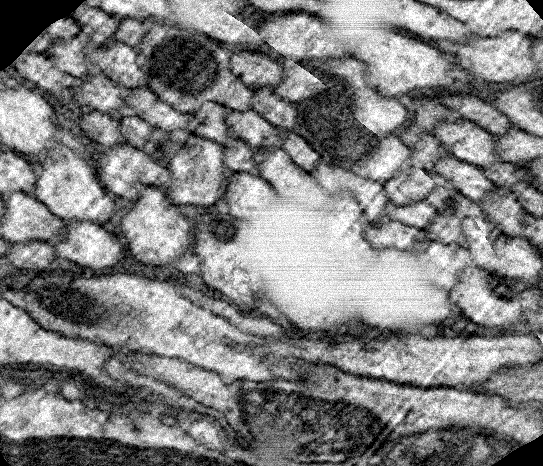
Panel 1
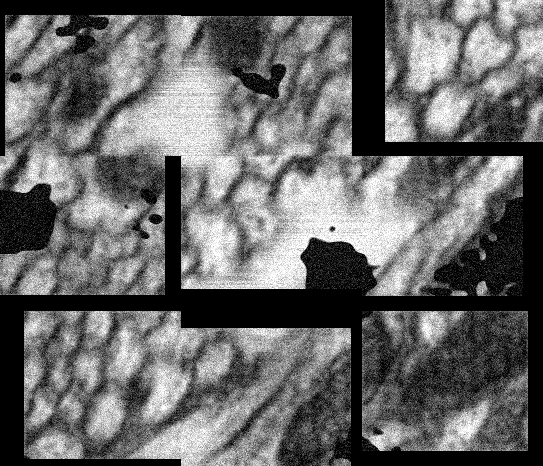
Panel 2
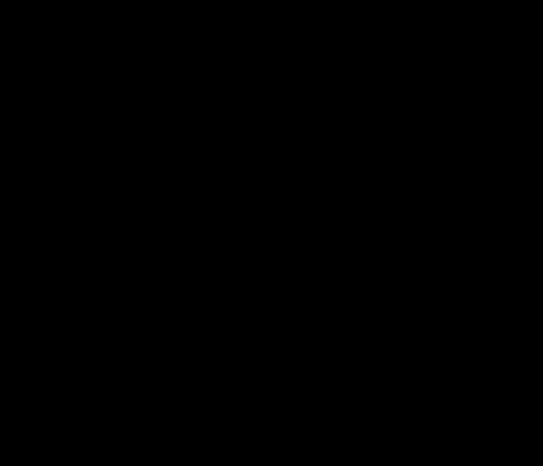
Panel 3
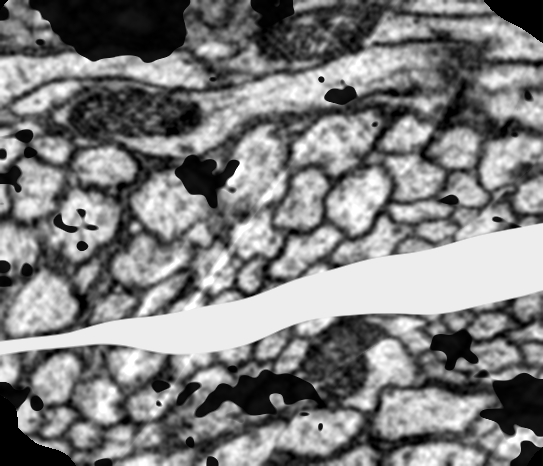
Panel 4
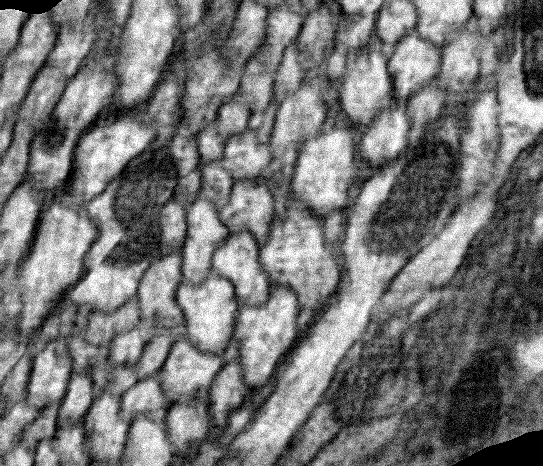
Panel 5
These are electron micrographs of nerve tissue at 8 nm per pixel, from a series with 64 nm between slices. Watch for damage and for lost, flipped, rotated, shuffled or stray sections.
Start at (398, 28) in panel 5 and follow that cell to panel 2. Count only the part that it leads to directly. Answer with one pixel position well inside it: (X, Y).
(469, 0)

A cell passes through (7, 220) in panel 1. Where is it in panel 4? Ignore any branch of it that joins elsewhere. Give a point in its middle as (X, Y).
(34, 184)

